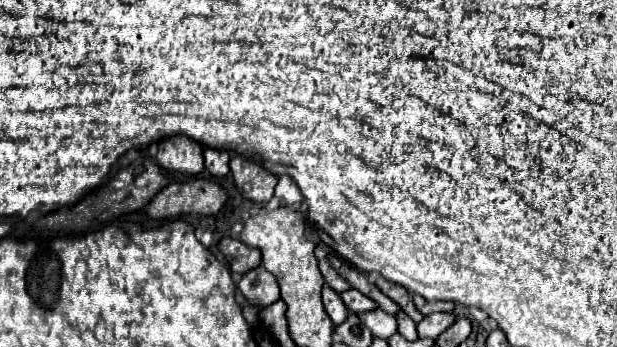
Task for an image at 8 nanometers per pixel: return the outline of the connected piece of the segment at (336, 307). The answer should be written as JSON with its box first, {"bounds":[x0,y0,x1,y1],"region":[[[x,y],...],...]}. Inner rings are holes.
{"bounds":[321,284,349,324],"region":[[[327,284],[323,286],[321,296],[323,296],[323,306],[325,306],[329,318],[333,320],[333,324],[341,324],[347,318],[347,314],[349,314],[345,304],[343,304],[343,300],[341,300],[341,296],[335,294],[333,288],[327,288]]]}

